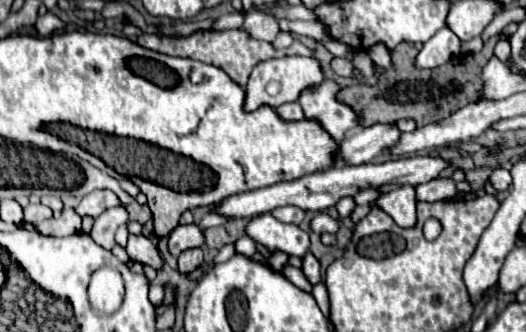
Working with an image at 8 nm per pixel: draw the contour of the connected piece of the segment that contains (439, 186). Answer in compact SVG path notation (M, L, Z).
M434 178L428 184L422 184L416 188L418 190L418 200L424 202L438 202L438 200L448 200L454 198L456 194L456 184L452 178Z

